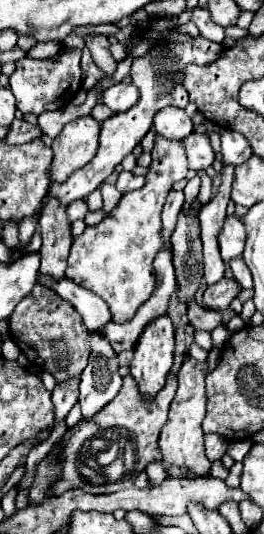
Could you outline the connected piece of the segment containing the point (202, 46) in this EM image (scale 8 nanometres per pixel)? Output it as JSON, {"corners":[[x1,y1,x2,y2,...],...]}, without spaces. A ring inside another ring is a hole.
{"corners":[[171,16,149,18,143,24,139,24,139,30,141,30,141,38,151,42,151,48,147,50,145,56,133,58,131,72,129,72,131,84,137,86,137,90,139,90,139,100,127,112,113,114,111,118,107,118,101,124,99,152,87,166,83,166,75,174,71,174,67,182,53,184,49,188,51,196,59,198,63,204,69,204,69,202,73,202,77,198,87,198,93,190,97,190,107,180,107,176,121,164,121,160,129,152,133,152,133,148,153,128,153,116,161,108,171,106,171,104,179,104,179,108,185,108,189,104,187,90,183,88,183,70,185,70,187,64,207,66,207,64,213,62,213,58,217,58,223,52,223,44,211,42,211,40,207,40,203,36,191,38,189,34,177,32,177,24,171,22],[163,34,167,34,167,36,163,36]]}

